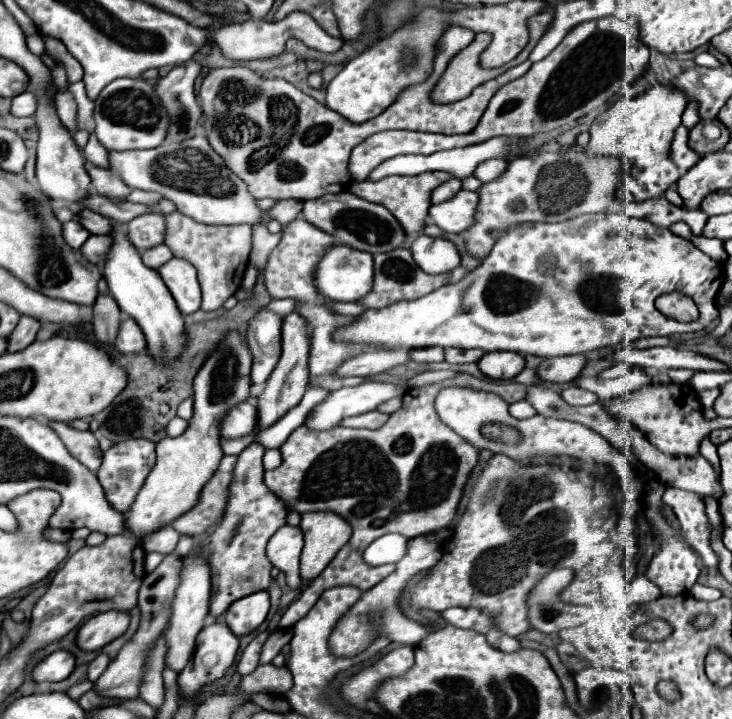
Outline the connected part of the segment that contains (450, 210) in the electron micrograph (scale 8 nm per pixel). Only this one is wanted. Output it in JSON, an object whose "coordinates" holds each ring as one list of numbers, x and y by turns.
{"coordinates":[[460,190,452,200,432,206,430,218,444,232,460,234,474,224,476,206,478,206,478,194,468,192,468,190]]}

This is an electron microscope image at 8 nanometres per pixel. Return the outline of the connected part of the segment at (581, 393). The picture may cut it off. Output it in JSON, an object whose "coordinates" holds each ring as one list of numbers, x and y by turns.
{"coordinates":[[570,386,566,390,562,390,562,400,568,402,570,406,588,406,588,404,594,404,598,402,598,396,588,392,588,390,582,390,578,386]]}

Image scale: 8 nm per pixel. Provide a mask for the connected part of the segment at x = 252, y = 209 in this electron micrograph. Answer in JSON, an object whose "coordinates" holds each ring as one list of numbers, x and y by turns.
{"coordinates":[[188,138,182,142,164,142,152,150,108,152,110,170,116,172,132,190,160,192,172,200,176,208,204,224,254,224,262,218,262,210,250,196,246,184,226,168,224,160,212,150,206,138]]}

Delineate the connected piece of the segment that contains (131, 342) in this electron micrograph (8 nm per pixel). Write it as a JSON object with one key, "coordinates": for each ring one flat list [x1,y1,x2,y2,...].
{"coordinates":[[124,318,120,322,118,334,116,334,116,342,114,342,116,350,122,354,134,354,134,352,142,352,146,348,146,340,144,334,140,330,140,326,132,320,132,318]]}

